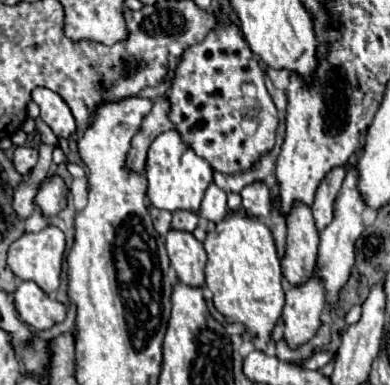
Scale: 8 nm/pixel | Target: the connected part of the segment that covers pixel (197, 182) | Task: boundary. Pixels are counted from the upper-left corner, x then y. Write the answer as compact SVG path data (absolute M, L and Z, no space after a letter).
M167 130L167 132L159 134L149 148L145 176L149 182L147 196L149 196L151 206L163 208L169 212L187 210L187 212L199 214L203 194L205 194L207 186L213 182L213 168L179 140L179 132Z

